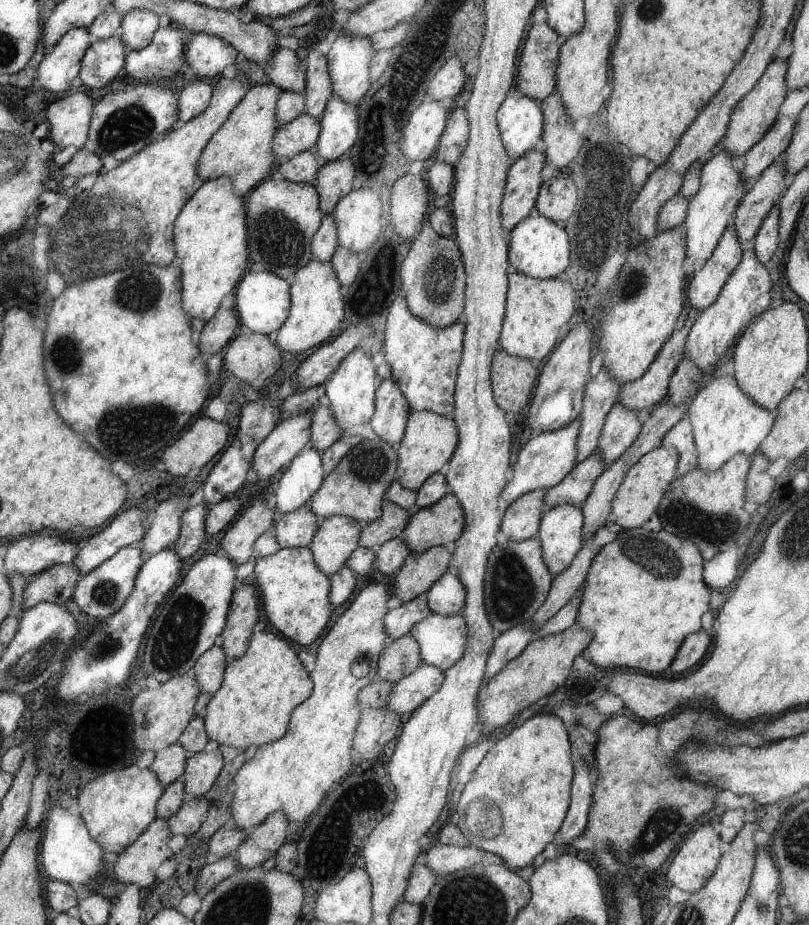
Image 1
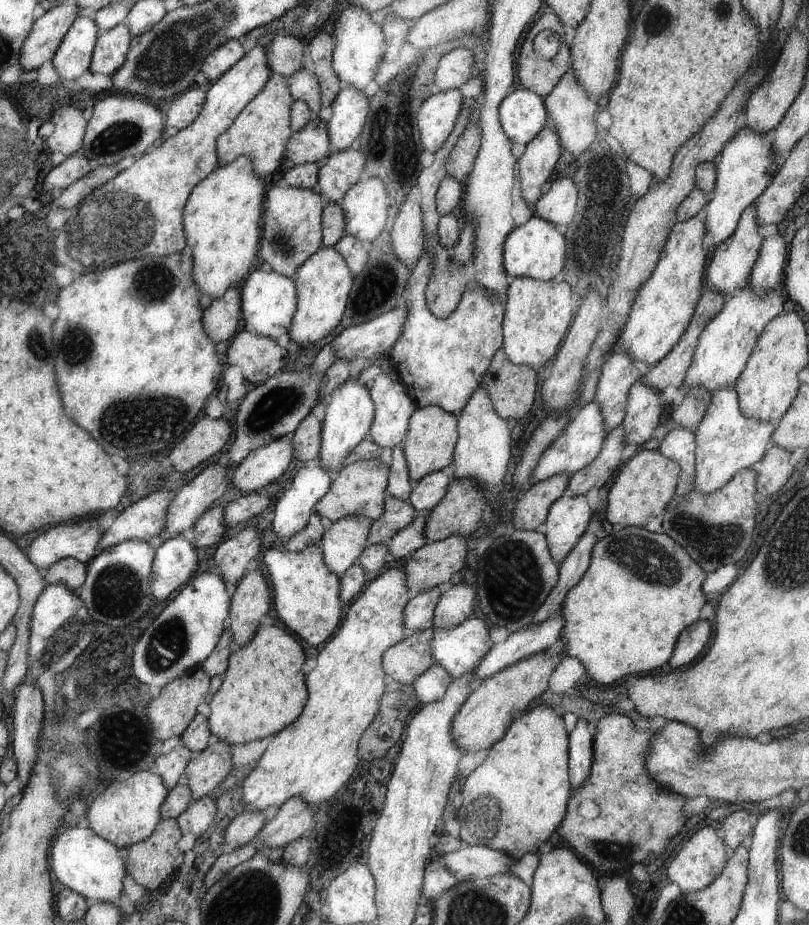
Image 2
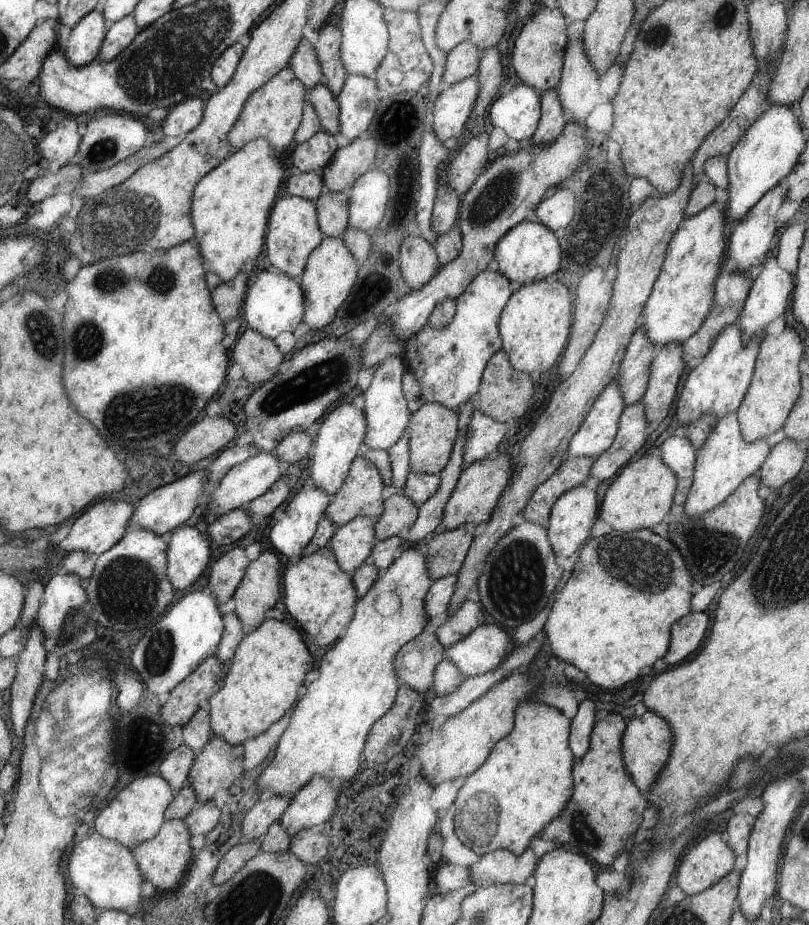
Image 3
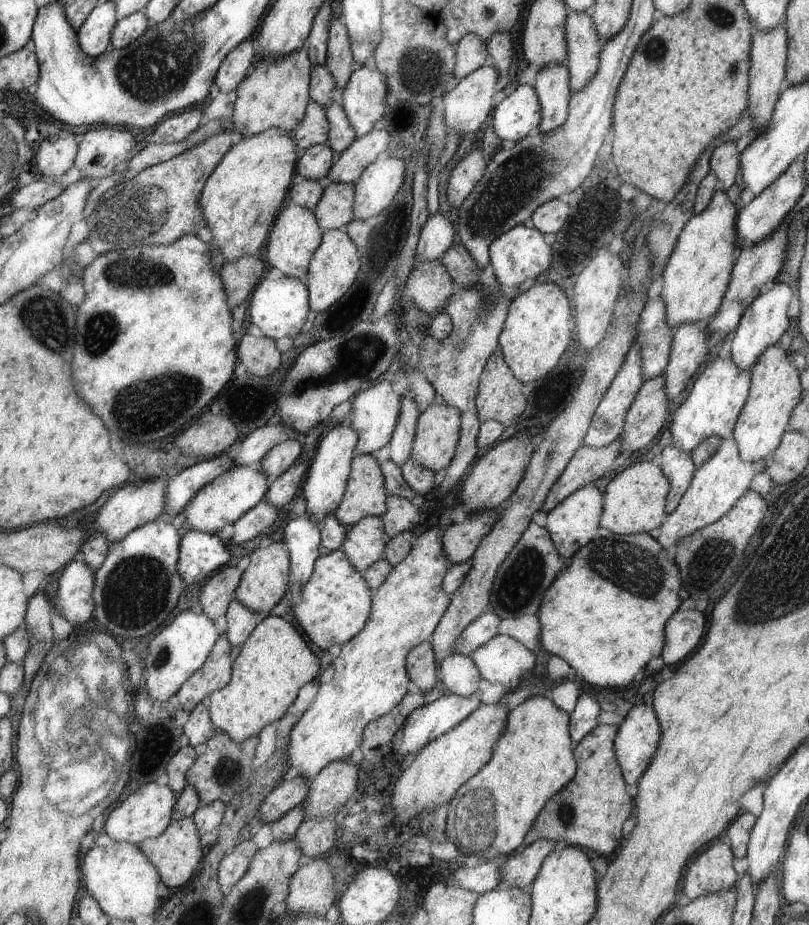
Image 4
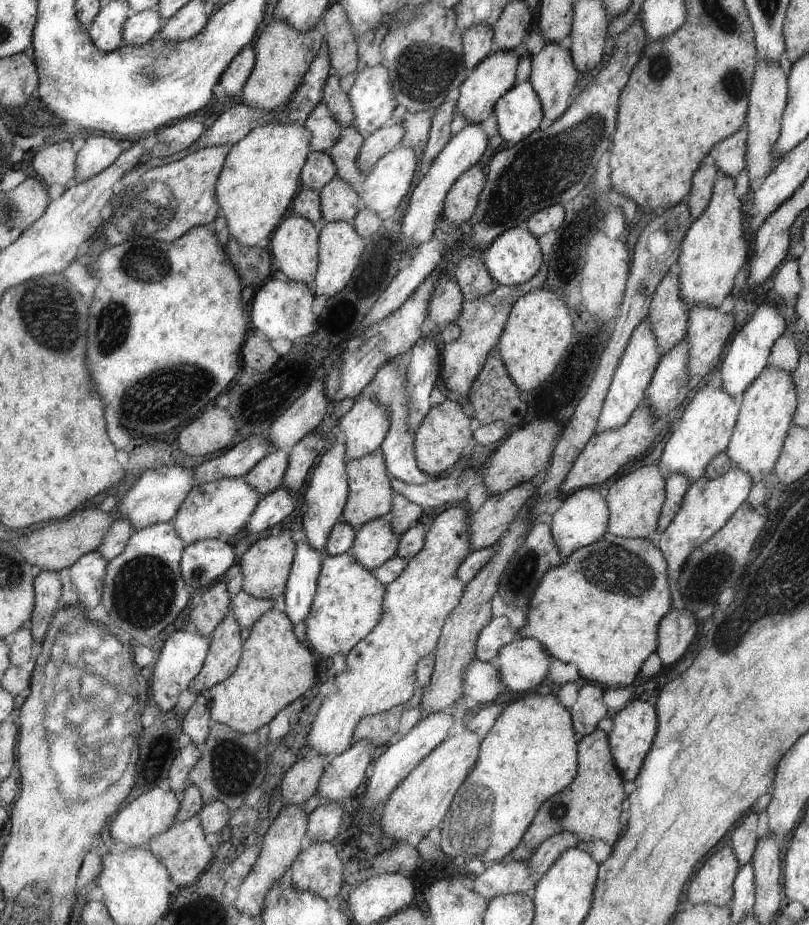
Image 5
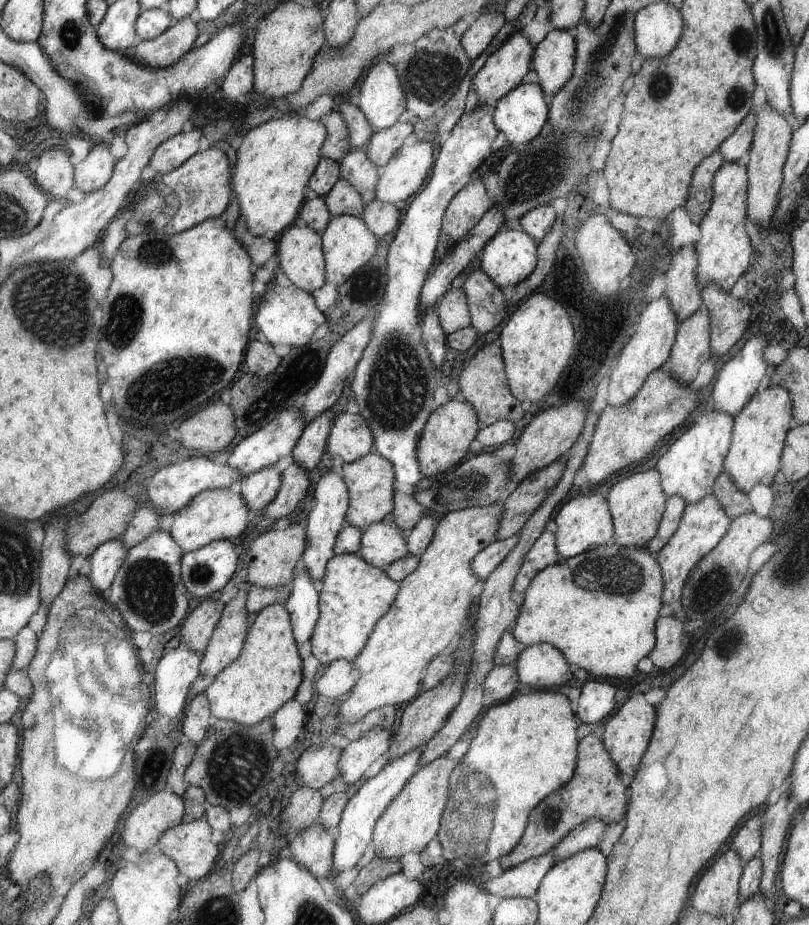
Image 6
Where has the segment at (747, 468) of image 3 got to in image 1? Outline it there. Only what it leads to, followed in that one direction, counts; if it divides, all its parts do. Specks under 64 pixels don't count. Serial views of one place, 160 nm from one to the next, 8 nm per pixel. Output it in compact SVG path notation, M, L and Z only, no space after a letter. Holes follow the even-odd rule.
M734 376L712 378L710 384L696 393L687 412L697 448L697 466L709 473L722 469L735 455L742 453L751 457L759 452L762 442L774 428L776 413L748 398Z

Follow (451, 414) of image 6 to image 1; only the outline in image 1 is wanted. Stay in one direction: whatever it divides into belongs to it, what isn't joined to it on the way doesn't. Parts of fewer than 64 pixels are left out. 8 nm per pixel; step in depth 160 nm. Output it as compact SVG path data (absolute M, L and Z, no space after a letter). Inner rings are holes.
M413 411L407 421L406 434L399 451L399 477L405 487L417 491L431 474L450 461L458 448L459 429L454 418L439 415L432 411Z

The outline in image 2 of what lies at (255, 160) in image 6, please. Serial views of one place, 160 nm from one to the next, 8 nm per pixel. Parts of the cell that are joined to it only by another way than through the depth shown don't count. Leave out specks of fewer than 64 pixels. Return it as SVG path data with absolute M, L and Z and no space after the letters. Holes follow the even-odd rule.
M244 155L228 164L219 165L192 189L190 200L183 210L187 251L192 254L196 284L200 290L213 296L213 300L222 297L228 289L234 287L234 282L245 280L258 254L258 246L261 246L265 212L264 194L267 192L266 184L255 173L255 164L252 160L252 157Z

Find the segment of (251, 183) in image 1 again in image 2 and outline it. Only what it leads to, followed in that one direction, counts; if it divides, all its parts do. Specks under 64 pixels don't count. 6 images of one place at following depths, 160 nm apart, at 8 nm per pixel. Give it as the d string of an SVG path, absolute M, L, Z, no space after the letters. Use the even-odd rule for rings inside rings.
M280 73L272 74L262 92L235 118L231 128L219 136L219 164L225 165L246 155L253 158L255 173L259 177L272 174L280 166L282 158L286 157L287 146L294 134L291 110L295 101L289 89L288 78Z

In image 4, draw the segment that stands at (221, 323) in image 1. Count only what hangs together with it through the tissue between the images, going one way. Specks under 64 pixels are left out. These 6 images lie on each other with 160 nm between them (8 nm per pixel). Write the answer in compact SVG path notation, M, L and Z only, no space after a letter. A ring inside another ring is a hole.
M258 255L244 256L236 262L225 262L220 270L220 278L223 278L228 306L238 307L248 300L252 290L262 279L262 274L264 262Z

